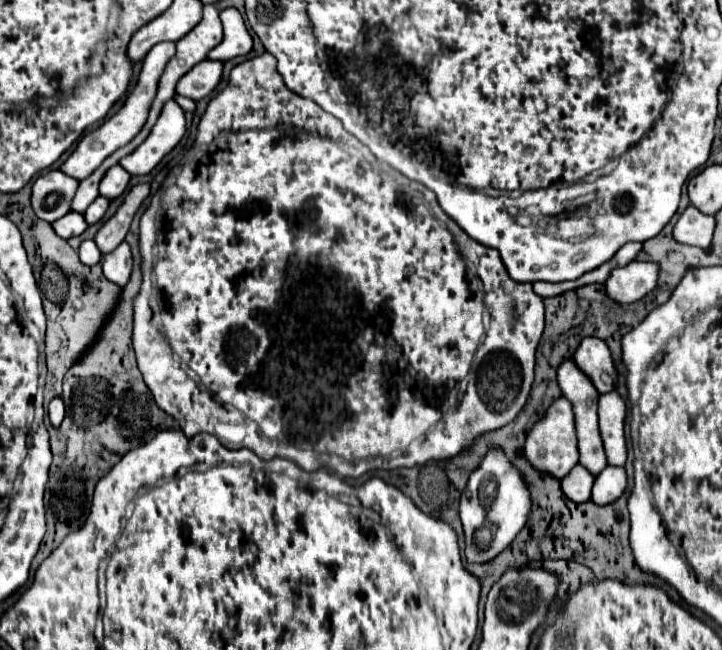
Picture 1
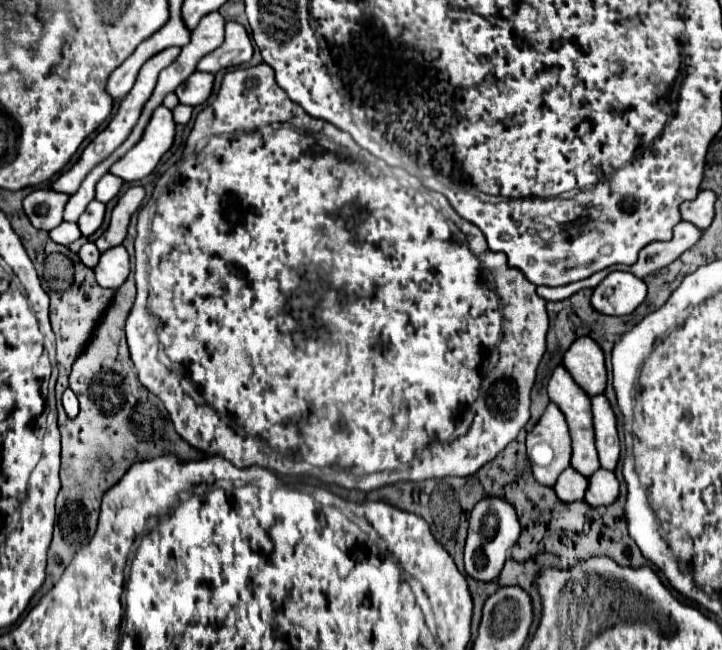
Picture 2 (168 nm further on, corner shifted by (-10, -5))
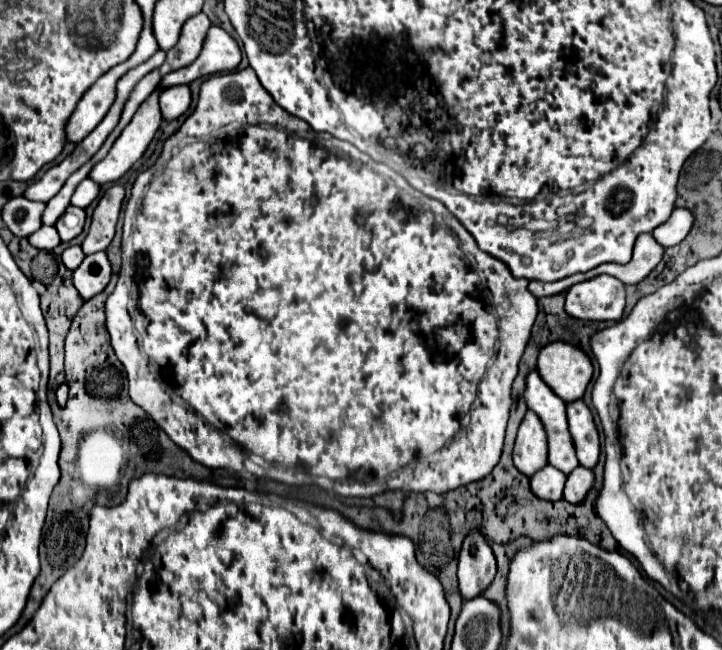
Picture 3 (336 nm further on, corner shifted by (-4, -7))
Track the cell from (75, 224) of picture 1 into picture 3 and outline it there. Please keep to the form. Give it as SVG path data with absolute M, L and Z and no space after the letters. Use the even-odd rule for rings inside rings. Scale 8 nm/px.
M42 226L38 232L28 236L28 240L32 246L36 246L40 250L48 250L48 252L60 244L60 236L54 226Z

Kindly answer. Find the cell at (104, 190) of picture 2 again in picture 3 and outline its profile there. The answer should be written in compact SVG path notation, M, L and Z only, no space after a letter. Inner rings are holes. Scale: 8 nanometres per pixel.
M86 178L80 182L80 186L76 188L74 196L72 196L72 204L74 206L80 206L80 208L86 208L90 206L90 202L100 194L100 184L96 184L94 180Z

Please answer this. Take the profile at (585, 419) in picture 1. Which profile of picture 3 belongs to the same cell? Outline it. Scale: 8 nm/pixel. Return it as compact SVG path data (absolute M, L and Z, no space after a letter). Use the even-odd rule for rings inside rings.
M532 370L526 378L526 392L524 398L528 402L528 408L538 414L542 424L548 432L548 464L558 468L560 472L568 474L572 468L578 468L580 462L576 460L576 448L572 448L572 436L568 432L568 418L564 416L566 402L560 400L540 380L540 374Z

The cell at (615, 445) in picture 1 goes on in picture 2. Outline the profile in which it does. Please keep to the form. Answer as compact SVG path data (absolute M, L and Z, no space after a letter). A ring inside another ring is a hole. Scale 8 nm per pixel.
M604 394L590 398L592 402L592 426L594 426L594 442L598 450L600 466L606 470L614 470L620 458L620 440L616 432L616 414L608 404Z

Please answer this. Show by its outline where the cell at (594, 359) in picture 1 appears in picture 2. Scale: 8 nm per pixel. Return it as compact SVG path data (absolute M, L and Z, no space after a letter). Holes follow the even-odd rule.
M582 336L570 344L570 348L562 356L562 366L586 394L596 396L604 392L606 388L604 354L602 348L588 336Z

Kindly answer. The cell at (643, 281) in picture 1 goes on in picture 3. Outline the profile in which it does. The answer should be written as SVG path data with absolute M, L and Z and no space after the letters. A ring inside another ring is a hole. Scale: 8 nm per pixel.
M596 276L572 286L566 294L566 312L580 320L620 320L626 306L626 286L612 276Z

